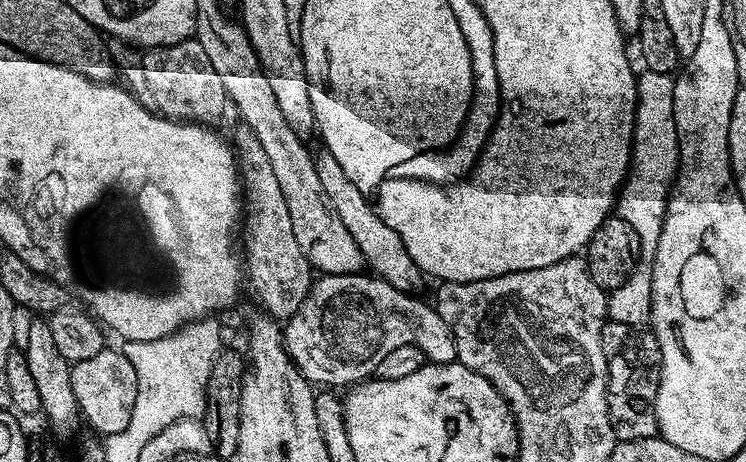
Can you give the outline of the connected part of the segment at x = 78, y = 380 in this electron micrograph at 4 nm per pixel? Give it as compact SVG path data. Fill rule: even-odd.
M105 346L93 357L77 359L68 373L68 384L74 386L79 415L94 431L101 432L101 437L118 434L130 425L134 402L138 399L138 375L123 351L115 352L111 346Z

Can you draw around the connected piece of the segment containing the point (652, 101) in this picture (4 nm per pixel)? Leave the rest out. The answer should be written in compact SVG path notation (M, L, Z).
M647 70L639 73L636 81L636 125L632 131L632 163L628 166L626 179L620 186L615 211L638 233L640 260L630 278L608 293L608 320L629 324L635 328L647 325L652 319L652 267L658 250L658 238L662 238L662 222L666 218L668 196L678 175L680 166L680 143L674 122L674 79L666 73Z

